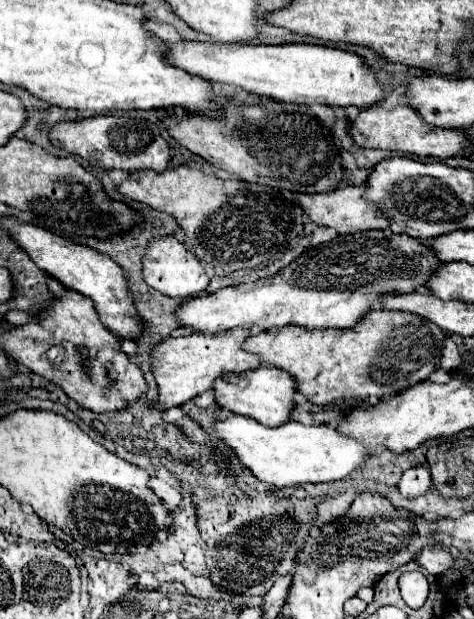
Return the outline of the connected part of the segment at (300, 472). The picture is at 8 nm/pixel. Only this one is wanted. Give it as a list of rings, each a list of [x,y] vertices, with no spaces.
[[[228,415],[226,419],[216,421],[212,429],[236,453],[240,463],[256,475],[256,479],[274,487],[336,481],[370,459],[370,453],[358,441],[340,435],[330,425],[302,425],[290,421],[280,427],[266,427],[250,417]]]

